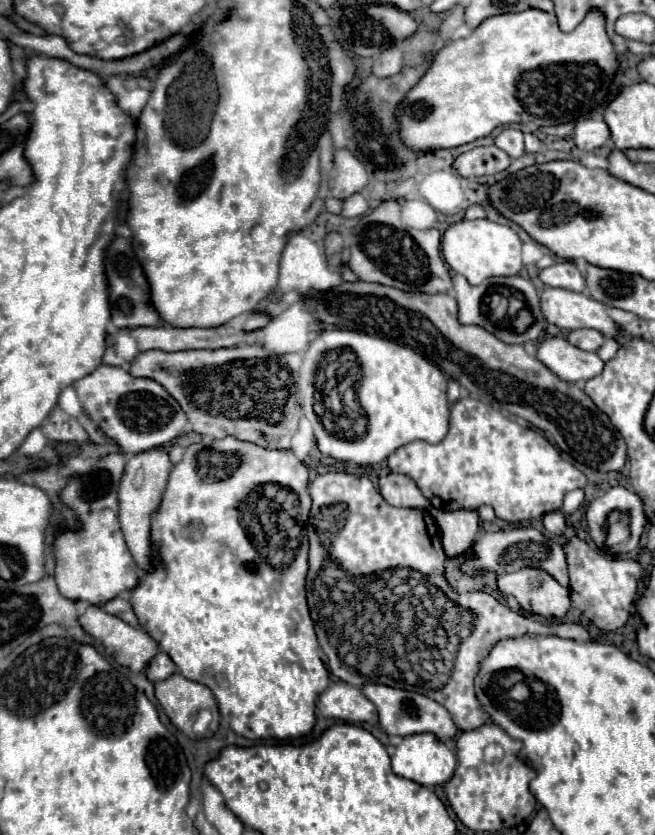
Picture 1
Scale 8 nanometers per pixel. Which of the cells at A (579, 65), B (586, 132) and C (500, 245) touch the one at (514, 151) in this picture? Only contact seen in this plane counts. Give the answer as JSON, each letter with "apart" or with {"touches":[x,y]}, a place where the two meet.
{"A":{"touches":[512,125]},"B":"apart","C":"apart"}

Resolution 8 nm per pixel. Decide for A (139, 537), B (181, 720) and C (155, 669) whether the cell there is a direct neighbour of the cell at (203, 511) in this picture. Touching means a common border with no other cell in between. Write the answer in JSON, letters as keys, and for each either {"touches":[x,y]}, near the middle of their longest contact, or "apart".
{"A":{"touches":[150,523]},"B":{"touches":[203,685]},"C":{"touches":[170,658]}}

